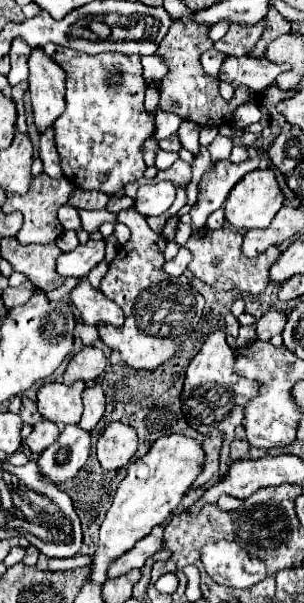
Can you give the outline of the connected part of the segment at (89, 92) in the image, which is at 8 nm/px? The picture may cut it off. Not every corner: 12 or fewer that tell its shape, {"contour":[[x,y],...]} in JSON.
{"contour":[[58,47],[64,175],[122,197],[156,131],[140,55]]}

